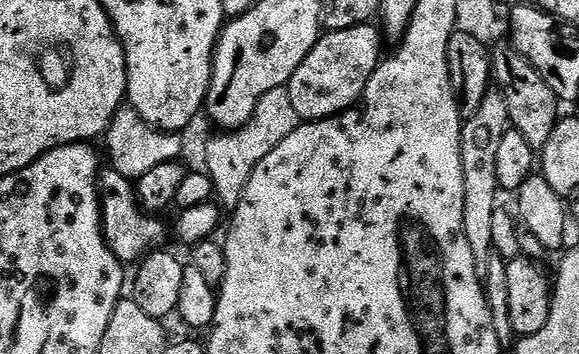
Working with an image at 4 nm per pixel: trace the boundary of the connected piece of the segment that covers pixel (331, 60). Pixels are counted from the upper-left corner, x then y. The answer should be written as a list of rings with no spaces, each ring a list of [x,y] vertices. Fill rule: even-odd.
[[[372,24],[337,32],[325,31],[321,35],[314,50],[306,54],[306,62],[294,70],[286,85],[290,103],[294,105],[294,110],[298,110],[301,121],[325,120],[361,103],[366,82],[370,82],[376,65],[382,59],[380,40],[382,41],[381,29]]]

